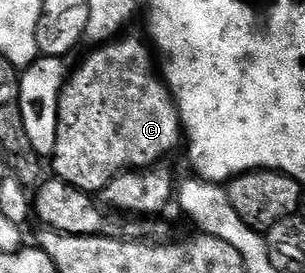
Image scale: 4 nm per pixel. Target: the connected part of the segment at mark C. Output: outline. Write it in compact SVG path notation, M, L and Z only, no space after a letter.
M125 36L99 44L90 50L94 52L88 53L83 58L82 65L71 71L58 99L53 175L91 194L101 193L102 188L108 186L108 182L112 182L112 178L116 178L121 172L161 165L165 161L162 159L184 140L182 119L178 117L174 95L170 93L165 80L160 78L155 57L147 41L142 41L138 36Z

